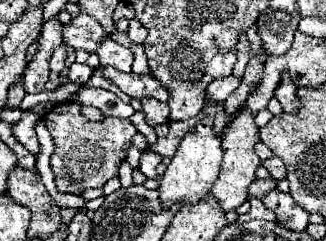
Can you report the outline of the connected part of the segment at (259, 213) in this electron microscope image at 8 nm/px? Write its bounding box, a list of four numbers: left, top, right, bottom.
[239,197,275,223]

